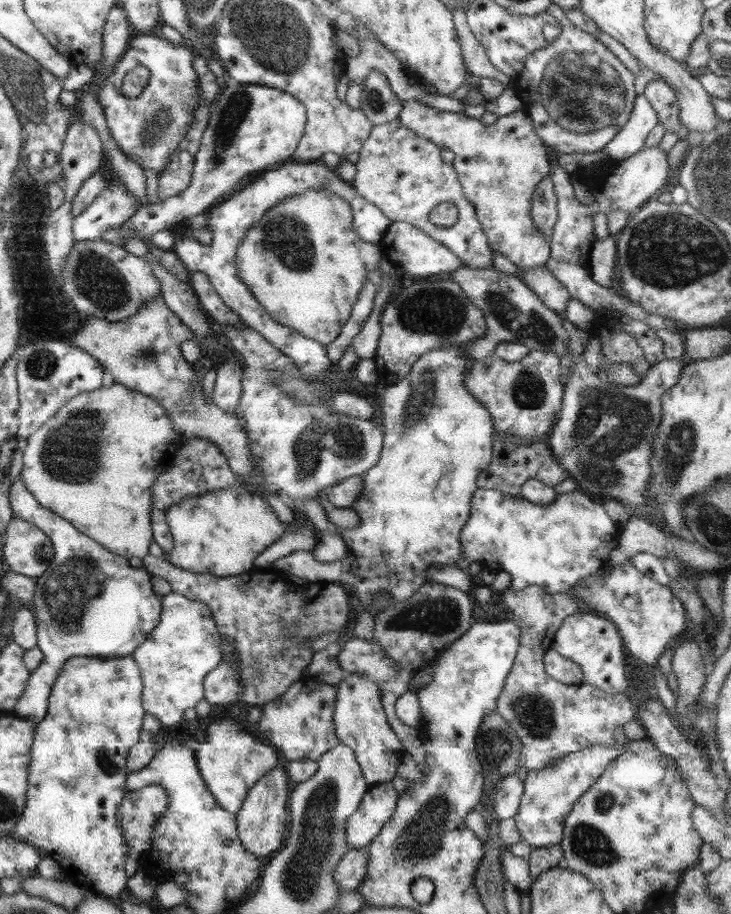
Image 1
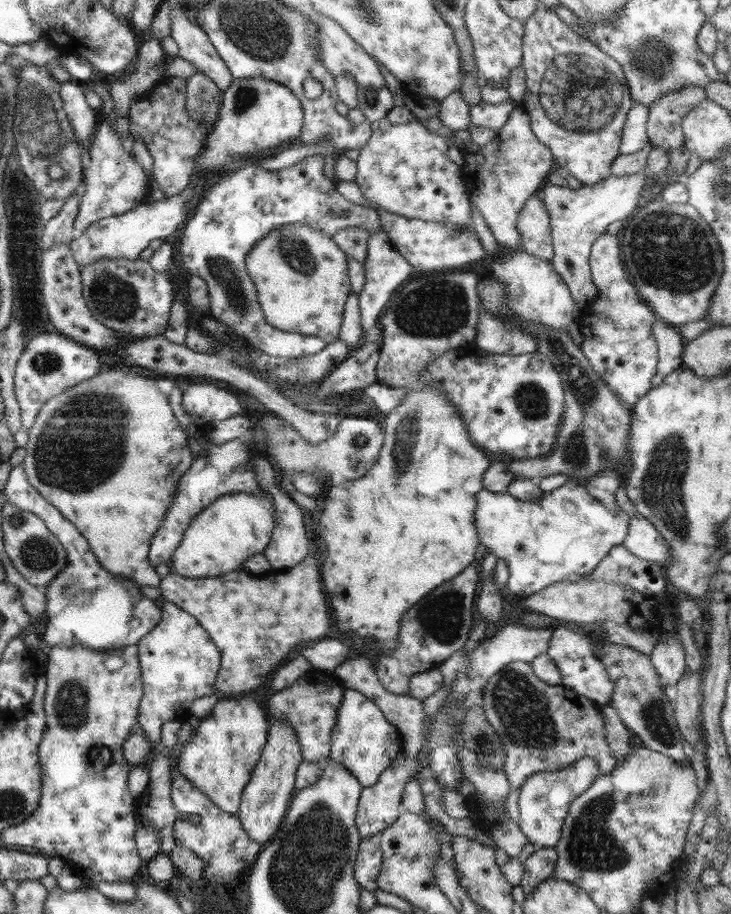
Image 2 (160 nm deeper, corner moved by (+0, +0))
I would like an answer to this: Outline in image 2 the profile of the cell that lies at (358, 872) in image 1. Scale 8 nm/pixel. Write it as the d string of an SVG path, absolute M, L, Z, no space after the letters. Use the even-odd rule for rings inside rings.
M364 837L359 844L358 855L354 865L354 876L362 890L375 892L378 885L380 867L382 864L381 848L374 844L370 837Z

